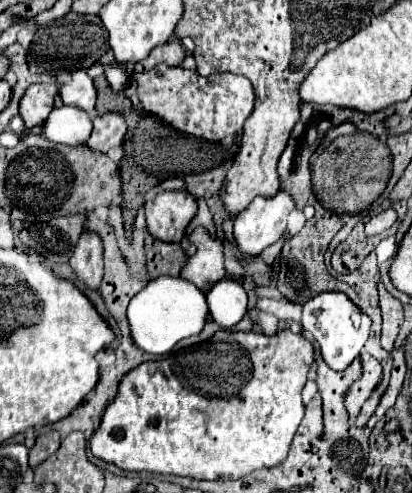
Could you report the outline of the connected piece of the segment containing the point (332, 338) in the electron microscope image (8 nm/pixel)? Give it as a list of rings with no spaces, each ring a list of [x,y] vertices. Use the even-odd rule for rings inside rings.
[[[337,291],[319,293],[303,305],[303,331],[311,335],[311,339],[319,345],[323,361],[335,369],[343,371],[351,365],[351,361],[361,353],[371,329],[371,319],[361,313],[361,309],[345,295]]]

